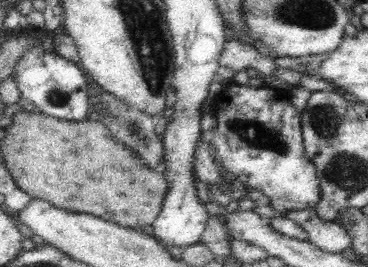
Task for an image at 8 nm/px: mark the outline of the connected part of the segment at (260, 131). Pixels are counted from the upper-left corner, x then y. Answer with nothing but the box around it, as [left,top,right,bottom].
[211,82,322,216]

